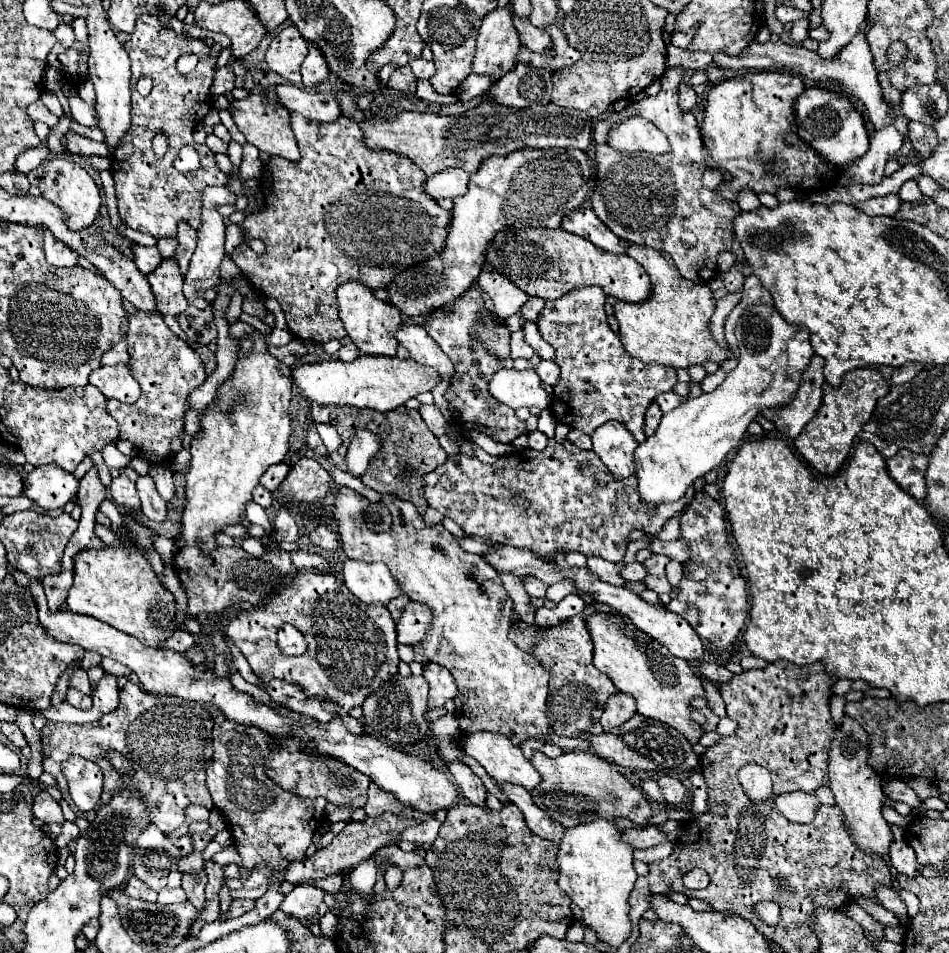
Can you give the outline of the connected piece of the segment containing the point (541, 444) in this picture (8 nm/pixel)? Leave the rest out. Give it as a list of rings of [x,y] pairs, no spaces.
[[[534,430],[534,432],[528,434],[528,446],[530,446],[530,448],[540,450],[540,448],[546,448],[546,444],[548,444],[548,436],[546,436],[546,434],[542,434],[542,432],[538,432],[538,430]]]

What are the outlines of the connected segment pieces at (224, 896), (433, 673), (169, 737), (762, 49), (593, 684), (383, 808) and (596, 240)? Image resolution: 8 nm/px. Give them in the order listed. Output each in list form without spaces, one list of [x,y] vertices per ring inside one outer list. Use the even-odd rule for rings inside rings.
[[[226,882],[222,884],[220,888],[220,920],[226,920],[228,918],[228,908],[232,904],[232,896],[230,896],[230,888],[226,886]]]
[[[428,662],[424,666],[424,678],[430,684],[430,694],[428,694],[428,710],[440,708],[446,704],[446,700],[452,700],[456,696],[456,682],[452,674],[440,666]]]
[[[128,682],[128,686],[120,692],[120,704],[114,712],[102,716],[100,720],[92,724],[58,724],[48,722],[41,730],[42,754],[44,759],[44,772],[52,774],[58,782],[58,788],[70,808],[76,812],[76,816],[82,816],[86,820],[94,820],[94,812],[102,804],[106,804],[122,786],[136,788],[136,796],[148,800],[152,804],[150,810],[150,824],[158,826],[162,832],[172,832],[180,828],[186,820],[186,808],[190,804],[200,804],[208,810],[214,808],[214,802],[210,798],[208,786],[206,786],[206,764],[210,762],[214,748],[212,748],[212,718],[208,710],[204,710],[200,704],[190,704],[186,700],[178,700],[176,696],[150,696],[144,692],[138,684]],[[194,742],[198,746],[200,742],[200,782],[196,778],[196,770],[192,770],[188,756],[190,746],[194,748]],[[108,750],[118,750],[128,756],[134,774],[132,776],[108,776],[104,772],[104,792],[100,796],[100,802],[92,812],[80,812],[76,804],[70,798],[66,776],[62,774],[62,762],[66,762],[70,756],[84,756],[88,760],[96,760]],[[178,790],[178,796],[176,796]],[[166,798],[166,800],[162,800]],[[200,800],[200,802],[196,802]]]
[[[860,28],[860,34],[838,56],[834,56],[834,60],[822,60],[816,52],[806,50],[806,48],[796,46],[796,44],[790,44],[790,42],[780,40],[780,42],[760,44],[760,42],[754,40],[738,56],[728,56],[722,50],[716,52],[714,54],[714,64],[720,66],[720,68],[732,68],[732,70],[740,70],[740,68],[746,68],[746,70],[784,70],[784,72],[792,72],[794,76],[804,76],[804,80],[810,80],[814,84],[836,84],[840,88],[840,92],[844,92],[848,96],[854,96],[856,100],[860,100],[864,104],[864,108],[868,110],[870,122],[874,124],[874,130],[882,130],[888,124],[894,124],[894,128],[902,134],[904,148],[900,148],[896,154],[892,154],[890,156],[892,160],[902,160],[902,164],[916,164],[916,166],[920,166],[924,162],[924,158],[910,144],[908,118],[902,116],[902,114],[894,114],[894,116],[890,114],[892,108],[884,100],[882,86],[878,82],[876,68],[872,64],[872,52],[870,52],[870,48],[866,44],[866,38],[862,36],[862,28]]]
[[[586,608],[582,614],[552,626],[542,628],[536,624],[526,622],[512,622],[510,626],[510,640],[536,656],[536,660],[548,670],[550,674],[550,692],[548,692],[548,720],[550,728],[560,736],[574,736],[578,732],[588,732],[592,722],[600,720],[602,708],[606,698],[614,692],[614,684],[608,680],[606,674],[598,672],[592,664],[592,644],[590,634],[586,634],[586,616],[594,608]]]
[[[370,782],[370,786],[368,786],[368,802],[366,802],[364,810],[366,810],[368,816],[378,816],[378,814],[384,814],[384,812],[394,812],[400,818],[414,818],[414,810],[406,808],[402,802],[396,800],[394,794],[384,792],[374,782]]]
[[[576,208],[568,212],[566,218],[562,220],[562,228],[566,232],[578,234],[590,240],[592,244],[596,244],[606,252],[624,254],[624,244],[620,242],[620,238],[590,208]]]

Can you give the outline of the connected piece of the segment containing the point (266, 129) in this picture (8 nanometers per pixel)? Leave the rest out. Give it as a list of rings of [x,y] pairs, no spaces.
[[[252,92],[248,98],[244,100],[234,100],[232,102],[232,118],[236,122],[236,126],[240,128],[240,132],[246,136],[246,140],[250,144],[254,144],[258,150],[264,150],[270,156],[282,156],[286,160],[296,162],[300,158],[300,150],[290,126],[290,112],[286,108],[282,108],[280,102],[276,100],[268,100],[268,96],[264,92]]]

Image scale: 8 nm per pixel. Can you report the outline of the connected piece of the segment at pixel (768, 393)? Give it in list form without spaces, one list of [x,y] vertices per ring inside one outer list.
[[[750,306],[736,324],[740,348],[738,366],[710,394],[700,394],[690,402],[662,416],[658,430],[638,444],[634,452],[638,494],[644,504],[676,502],[706,472],[720,466],[726,454],[738,446],[748,424],[762,408],[784,406],[794,396],[800,376],[814,350],[802,328],[794,328],[774,312],[772,306]]]

